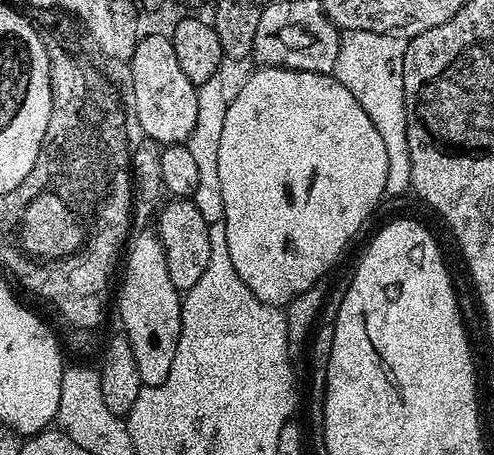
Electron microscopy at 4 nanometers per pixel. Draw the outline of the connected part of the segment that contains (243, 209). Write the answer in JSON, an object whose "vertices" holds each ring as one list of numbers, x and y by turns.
{"vertices":[[258,67,255,70,255,73,239,87,238,94,235,97,233,94,229,98,226,106,224,128,220,134,220,152,217,161,220,170,220,191,224,195,224,211,222,215,226,223,226,234,228,235,228,255,232,255,232,263,236,267,236,275,240,275,240,279,244,279,244,283,248,283,252,295,256,295,264,303,285,307,290,304,292,299,296,299,301,293,308,291,313,285,317,285,323,280,322,276,337,263,338,256,349,247,350,240,358,233,358,228,369,219,370,212,378,205,378,200,383,200,386,192,386,180,388,179,388,151,384,151,384,139,380,139,380,131,376,131,376,127,372,127,372,119,368,119,368,115,364,112,364,107,360,107,360,103,356,103,356,95,352,95,352,91,348,91,348,87,344,87,344,83,340,83,337,77,324,73,296,71,295,69,267,69,265,67]]}

